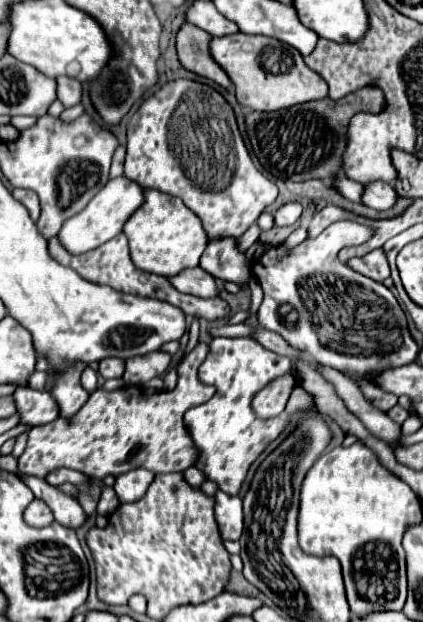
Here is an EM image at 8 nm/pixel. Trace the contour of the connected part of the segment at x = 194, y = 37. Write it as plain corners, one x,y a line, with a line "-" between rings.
182,24
176,34
178,60
188,72
208,78
228,90
232,82
224,74
224,70
212,60
212,56
208,52
208,40
210,40
208,32
200,30
198,26
192,26
192,24

